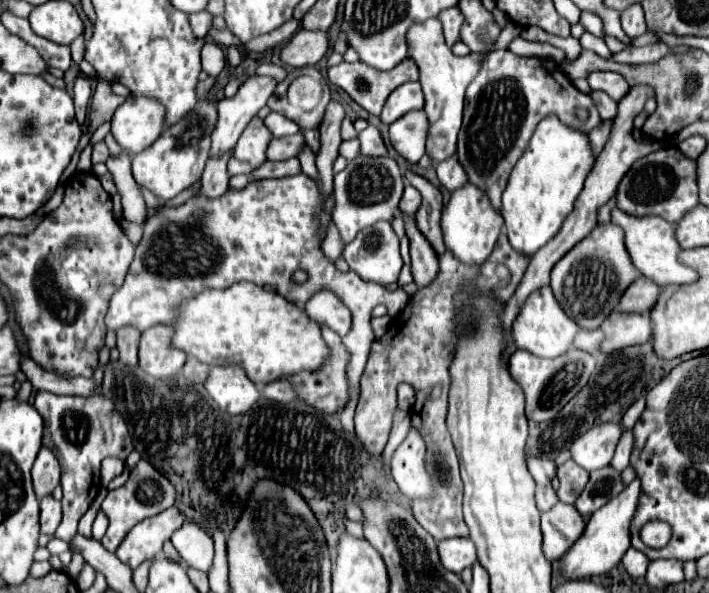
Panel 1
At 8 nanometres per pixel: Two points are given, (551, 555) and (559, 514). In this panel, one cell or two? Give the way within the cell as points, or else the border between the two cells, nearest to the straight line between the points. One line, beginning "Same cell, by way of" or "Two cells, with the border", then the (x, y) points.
Same cell, by way of (547, 527), (545, 518)

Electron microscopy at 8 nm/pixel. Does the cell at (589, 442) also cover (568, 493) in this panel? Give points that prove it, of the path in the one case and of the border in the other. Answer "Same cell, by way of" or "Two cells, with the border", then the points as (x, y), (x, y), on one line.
Two cells, with the border (572, 459), (578, 465), (580, 465), (580, 467), (583, 467), (584, 469), (586, 469), (586, 471), (589, 472)

